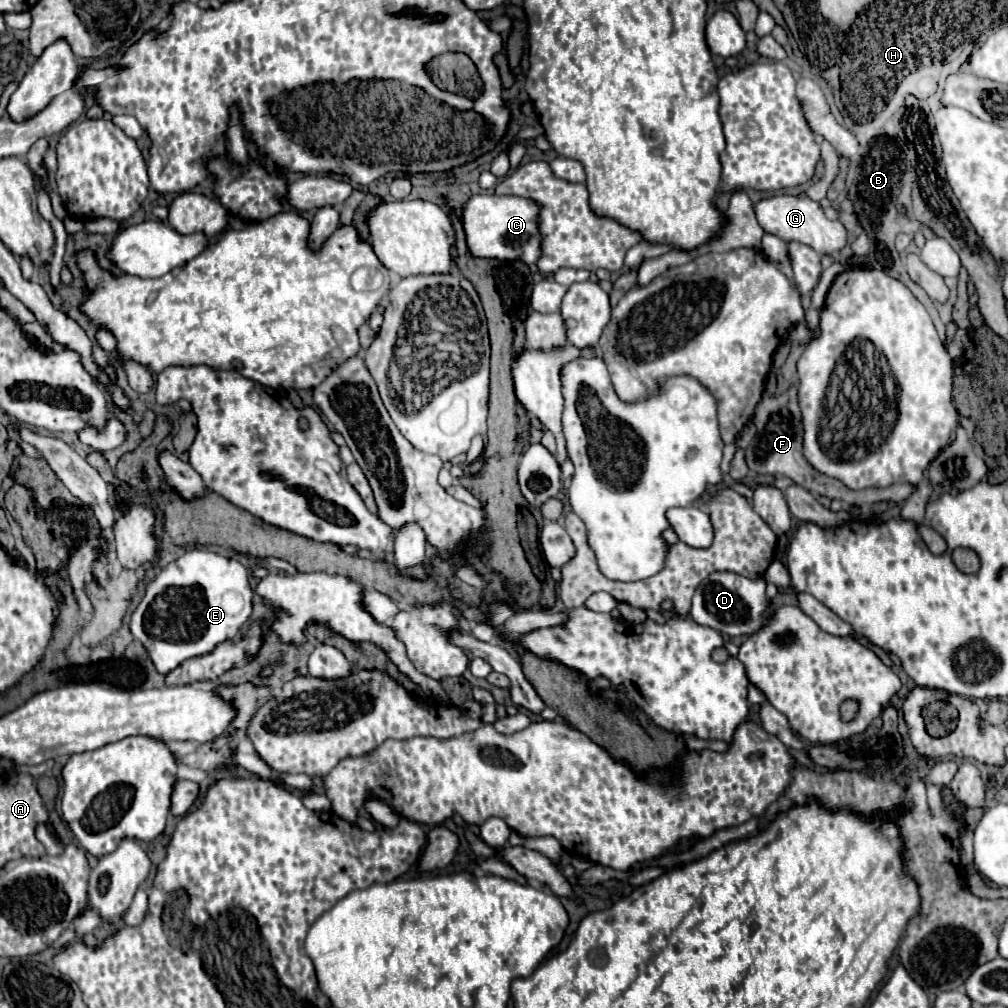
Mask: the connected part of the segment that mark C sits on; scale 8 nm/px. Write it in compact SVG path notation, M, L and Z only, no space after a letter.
M474 195L464 207L466 243L472 255L488 259L520 259L528 265L536 263L542 255L542 235L538 229L540 205L526 197L514 195Z

